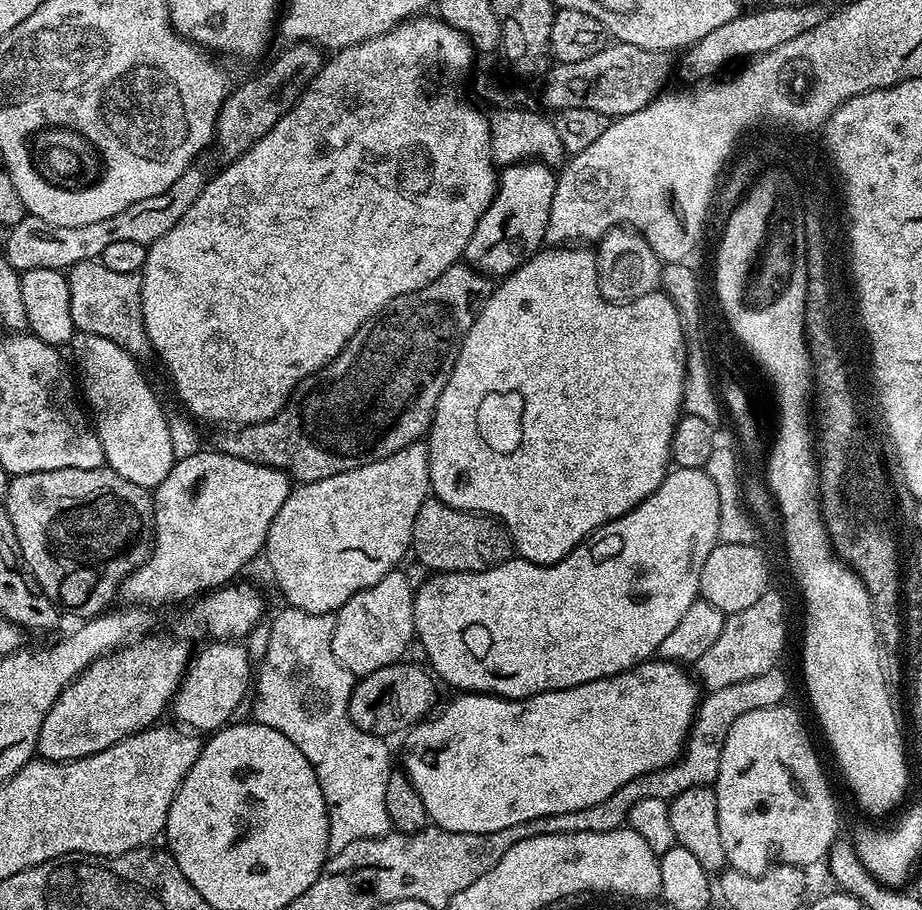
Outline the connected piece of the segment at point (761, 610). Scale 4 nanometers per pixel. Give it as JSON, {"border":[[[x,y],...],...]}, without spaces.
{"border":[[[775,590],[764,592],[762,598],[754,602],[754,606],[746,606],[746,610],[733,612],[725,619],[714,646],[710,646],[710,650],[706,650],[702,658],[694,661],[697,672],[695,675],[699,683],[703,687],[705,684],[705,689],[708,690],[734,686],[734,682],[746,682],[750,678],[758,678],[781,663],[780,655],[784,652],[784,639],[787,636],[783,598]]]}

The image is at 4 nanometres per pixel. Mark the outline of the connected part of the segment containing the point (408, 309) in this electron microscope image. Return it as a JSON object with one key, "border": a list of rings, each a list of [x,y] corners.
{"border":[[[457,262],[416,292],[394,298],[360,325],[329,364],[296,385],[277,416],[261,424],[225,431],[228,433],[220,440],[219,451],[246,462],[277,468],[288,473],[293,481],[309,484],[390,458],[390,454],[398,454],[398,450],[417,443],[432,422],[436,403],[452,373],[464,335],[476,321],[493,287],[493,281],[484,273],[477,272],[467,262]]]}

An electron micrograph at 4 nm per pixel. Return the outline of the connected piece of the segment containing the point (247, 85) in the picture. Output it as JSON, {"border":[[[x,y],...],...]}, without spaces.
{"border":[[[295,41],[286,47],[288,48],[281,56],[258,78],[242,83],[237,89],[235,87],[232,91],[229,91],[227,99],[224,100],[216,119],[216,135],[214,137],[214,148],[217,148],[219,154],[223,157],[223,161],[231,162],[236,160],[238,156],[244,156],[250,146],[264,137],[273,128],[274,123],[282,118],[283,114],[289,112],[297,98],[308,87],[309,82],[320,72],[324,56],[315,45],[308,41]]]}

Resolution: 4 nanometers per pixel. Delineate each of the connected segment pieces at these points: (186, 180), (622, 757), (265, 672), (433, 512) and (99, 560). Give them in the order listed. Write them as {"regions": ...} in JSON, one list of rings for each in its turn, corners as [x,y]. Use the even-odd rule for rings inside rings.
{"regions":[[[[189,166],[185,172],[170,186],[170,190],[162,190],[162,194],[154,194],[154,198],[142,198],[142,202],[134,202],[122,210],[122,214],[114,214],[114,218],[102,218],[102,222],[90,222],[90,226],[54,226],[50,222],[42,222],[42,218],[25,215],[22,222],[7,229],[8,237],[4,240],[3,256],[10,266],[23,274],[30,270],[58,268],[67,270],[78,262],[99,260],[102,250],[114,242],[138,242],[142,245],[153,244],[166,234],[190,210],[190,206],[202,194],[206,183],[206,175],[197,166]]],[[[653,658],[636,665],[629,672],[619,672],[617,676],[610,676],[607,680],[586,682],[582,686],[543,692],[521,700],[507,700],[505,696],[493,696],[482,692],[453,695],[456,697],[444,709],[441,707],[435,715],[421,720],[407,733],[408,741],[404,744],[403,771],[414,786],[414,790],[418,790],[418,798],[422,798],[422,806],[426,806],[429,821],[435,827],[445,828],[451,832],[486,834],[494,830],[506,830],[506,826],[518,826],[518,822],[530,822],[534,818],[554,814],[570,814],[570,810],[582,810],[586,806],[594,806],[594,802],[602,802],[602,798],[610,798],[610,794],[614,794],[614,790],[626,786],[626,782],[674,763],[684,751],[688,732],[692,728],[692,720],[696,717],[698,684],[691,675],[688,677],[680,668],[683,667],[679,663]]],[[[284,606],[284,609],[273,620],[270,620],[269,645],[266,647],[265,658],[259,661],[258,671],[254,676],[254,696],[256,692],[256,701],[251,701],[250,704],[250,716],[255,723],[270,726],[274,730],[278,730],[278,734],[286,734],[286,738],[290,738],[290,742],[294,742],[294,746],[298,746],[298,750],[302,750],[302,754],[306,754],[306,762],[310,762],[310,766],[318,778],[318,786],[322,786],[322,798],[328,807],[328,850],[332,854],[346,850],[346,846],[350,846],[350,842],[373,840],[379,836],[388,835],[390,831],[388,815],[386,814],[386,782],[390,771],[388,748],[384,745],[387,743],[380,738],[370,738],[368,733],[363,732],[358,726],[354,726],[354,722],[348,717],[348,703],[352,697],[354,677],[350,670],[346,670],[341,666],[338,658],[334,658],[332,635],[334,634],[335,625],[336,617],[333,613],[310,614],[291,606]]],[[[429,498],[414,518],[411,555],[432,574],[441,572],[484,572],[513,555],[514,545],[505,529],[493,517],[479,512],[462,512]]],[[[105,466],[94,470],[67,468],[66,470],[42,470],[41,472],[12,476],[8,481],[8,492],[2,497],[2,507],[8,511],[8,517],[14,526],[14,534],[18,538],[18,546],[24,563],[28,565],[28,571],[38,582],[38,586],[42,586],[42,590],[52,600],[53,604],[61,609],[67,610],[69,608],[70,611],[77,612],[80,618],[91,618],[101,615],[111,605],[108,603],[114,598],[117,599],[121,582],[135,568],[139,568],[144,563],[145,553],[136,551],[140,548],[140,536],[144,542],[151,541],[152,538],[152,498],[153,493],[151,491],[142,486],[134,486],[134,482],[126,482],[126,478],[122,478],[122,474],[118,474],[110,467]]]]}

